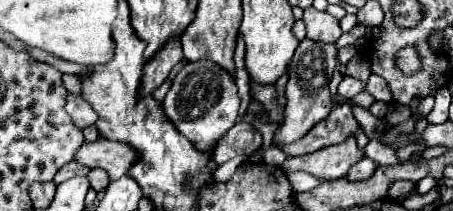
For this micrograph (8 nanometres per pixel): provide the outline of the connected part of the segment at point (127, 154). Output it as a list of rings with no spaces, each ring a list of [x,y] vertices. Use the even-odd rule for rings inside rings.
[[[97,138],[95,142],[83,142],[75,152],[75,162],[89,168],[103,168],[109,175],[110,183],[121,178],[135,160],[135,152],[125,144]]]

